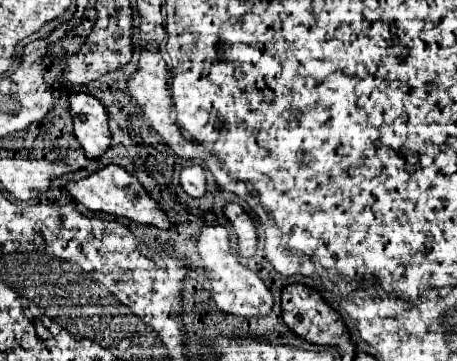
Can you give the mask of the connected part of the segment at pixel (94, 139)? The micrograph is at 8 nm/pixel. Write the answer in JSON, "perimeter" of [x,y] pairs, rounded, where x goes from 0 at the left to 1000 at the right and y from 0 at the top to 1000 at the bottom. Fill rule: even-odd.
{"perimeter":[[[193,258],[153,263],[153,313],[162,324],[166,385],[179,396],[188,435],[214,440],[245,407],[245,368],[236,352],[236,307]]]}

